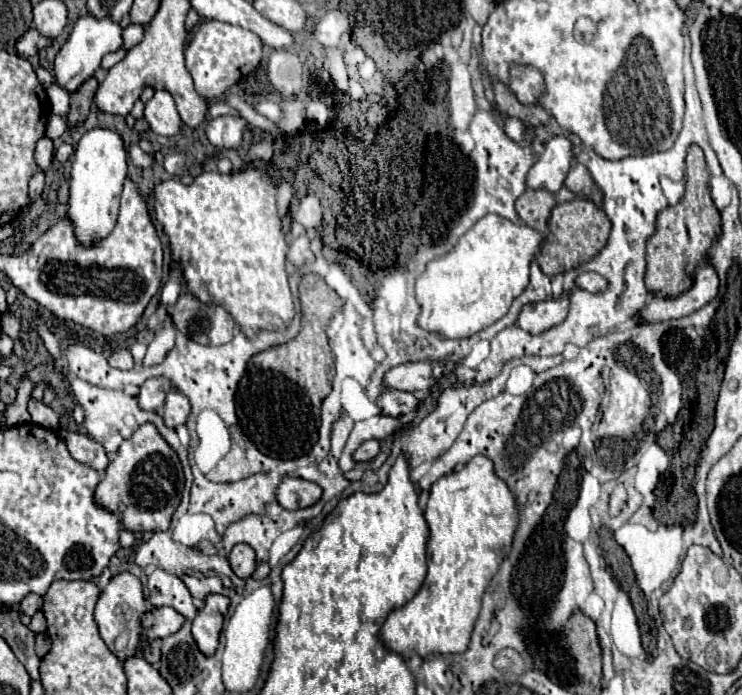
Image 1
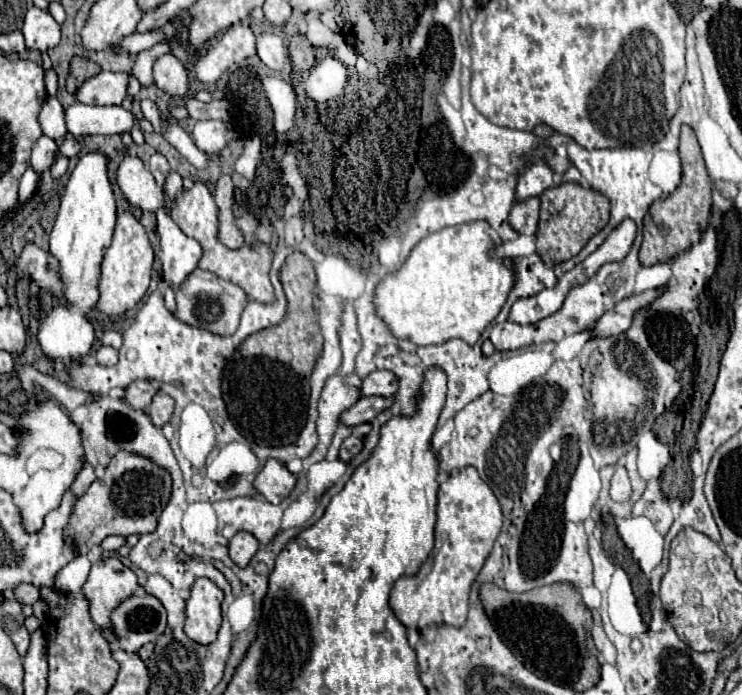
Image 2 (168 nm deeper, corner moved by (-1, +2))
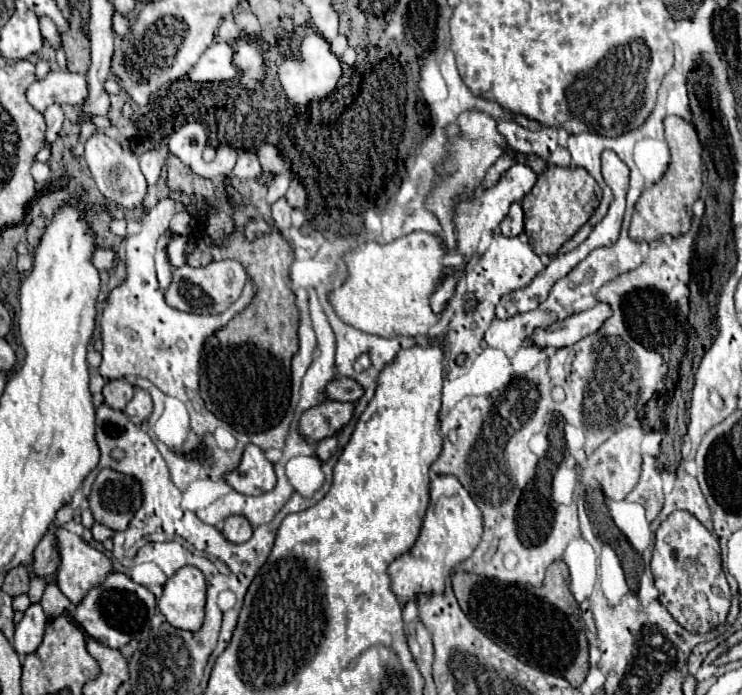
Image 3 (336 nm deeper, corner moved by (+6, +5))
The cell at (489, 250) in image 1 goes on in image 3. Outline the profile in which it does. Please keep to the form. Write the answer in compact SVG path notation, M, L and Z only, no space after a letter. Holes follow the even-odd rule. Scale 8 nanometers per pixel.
M424 231L398 237L390 243L362 243L344 253L348 277L338 289L328 293L330 305L344 323L372 335L414 337L426 333L440 319L428 301L440 283L440 257L444 253L436 235Z

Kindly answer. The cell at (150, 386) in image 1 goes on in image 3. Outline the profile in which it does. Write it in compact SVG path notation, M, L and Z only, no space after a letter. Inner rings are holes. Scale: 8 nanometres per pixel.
M114 379L114 381L106 381L106 385L102 387L102 397L104 403L108 403L112 409L124 409L124 405L132 399L134 395L134 387L130 383L126 383L124 379Z

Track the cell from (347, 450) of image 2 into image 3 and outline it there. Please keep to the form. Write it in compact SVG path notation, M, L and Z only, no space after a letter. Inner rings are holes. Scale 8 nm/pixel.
M328 437L328 439L322 439L318 445L316 445L316 457L320 459L320 461L326 461L334 451L336 451L336 447L338 447L338 441L336 441L336 437Z

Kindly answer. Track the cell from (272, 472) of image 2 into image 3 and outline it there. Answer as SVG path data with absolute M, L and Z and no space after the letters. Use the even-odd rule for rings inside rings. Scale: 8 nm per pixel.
M252 443L244 447L240 465L226 475L226 483L244 495L260 495L276 485L272 463L264 457L264 451Z

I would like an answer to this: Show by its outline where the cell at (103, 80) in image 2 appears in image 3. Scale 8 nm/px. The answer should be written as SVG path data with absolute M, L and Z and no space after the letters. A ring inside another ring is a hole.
M50 71L44 79L34 81L26 89L28 103L38 111L44 111L53 103L82 105L86 97L88 97L88 83L80 73Z

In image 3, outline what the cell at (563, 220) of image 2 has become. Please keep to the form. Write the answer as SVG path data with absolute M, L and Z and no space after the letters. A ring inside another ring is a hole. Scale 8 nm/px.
M550 165L538 175L534 189L522 199L524 209L524 233L536 255L556 255L556 251L566 243L594 213L602 199L602 189L582 167L556 167Z

